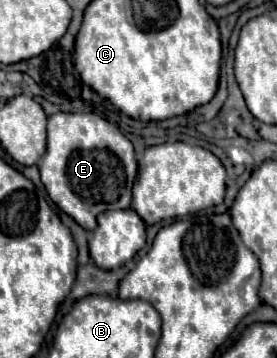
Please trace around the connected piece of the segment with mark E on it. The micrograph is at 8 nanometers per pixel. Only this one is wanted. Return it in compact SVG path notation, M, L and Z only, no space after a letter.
M55 113L47 123L47 151L39 159L41 181L51 201L83 229L97 227L97 215L107 209L129 209L137 161L131 141L95 113Z

